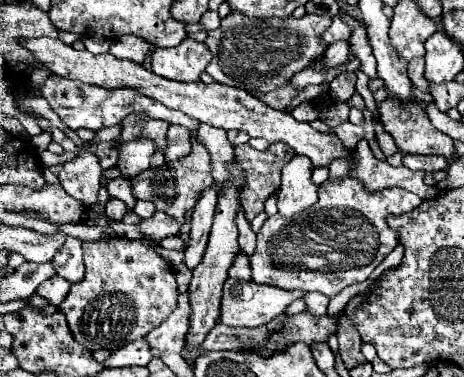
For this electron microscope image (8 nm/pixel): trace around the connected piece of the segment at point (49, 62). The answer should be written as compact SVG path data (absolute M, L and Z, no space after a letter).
M40 37L40 39L30 39L30 41L24 39L24 41L20 41L20 45L26 47L34 55L34 59L40 65L44 65L46 69L50 69L54 75L90 83L90 85L98 85L98 87L108 87L108 89L132 87L132 89L140 91L142 95L152 97L170 109L178 109L178 111L186 113L188 117L198 119L200 123L206 123L210 127L220 127L226 131L238 129L238 131L248 133L250 137L262 137L268 143L278 143L278 141L288 143L298 155L310 157L314 167L328 167L334 159L352 159L352 155L354 155L354 149L344 147L344 143L336 137L334 131L320 133L320 131L312 129L308 123L296 121L292 115L268 107L258 97L254 97L248 91L238 89L238 87L224 87L220 83L204 85L202 81L196 81L196 83L170 81L170 79L158 77L156 73L152 73L152 71L144 69L142 65L136 65L128 59L116 59L112 53L92 55L86 49L76 51L70 45L64 45L60 39L50 39L50 37Z

